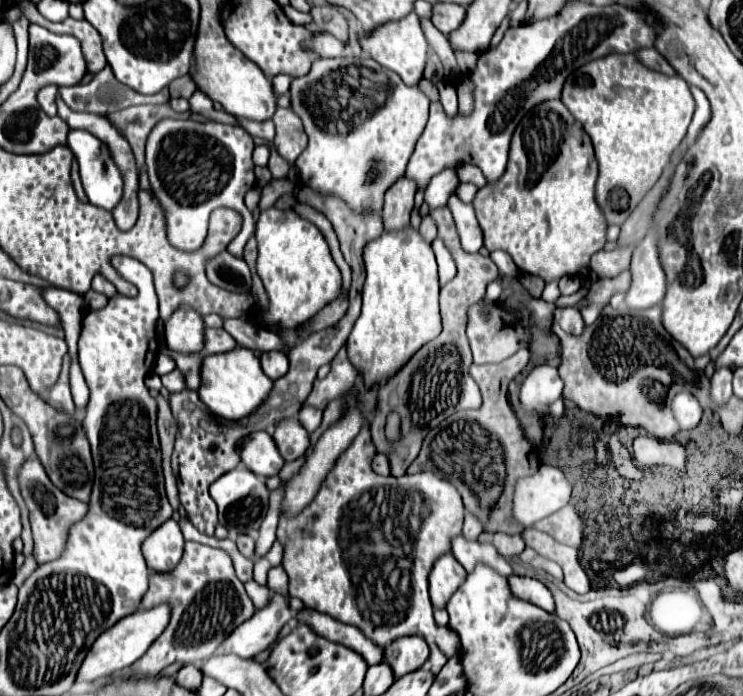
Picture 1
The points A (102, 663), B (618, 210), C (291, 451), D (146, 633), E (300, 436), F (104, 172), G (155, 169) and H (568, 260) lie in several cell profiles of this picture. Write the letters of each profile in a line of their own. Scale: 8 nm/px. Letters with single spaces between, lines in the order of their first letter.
A D
B
C E
F
G
H

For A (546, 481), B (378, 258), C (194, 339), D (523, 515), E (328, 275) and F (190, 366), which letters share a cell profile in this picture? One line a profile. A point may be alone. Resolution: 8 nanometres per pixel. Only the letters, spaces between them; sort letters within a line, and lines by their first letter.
A D
B
C
E
F

